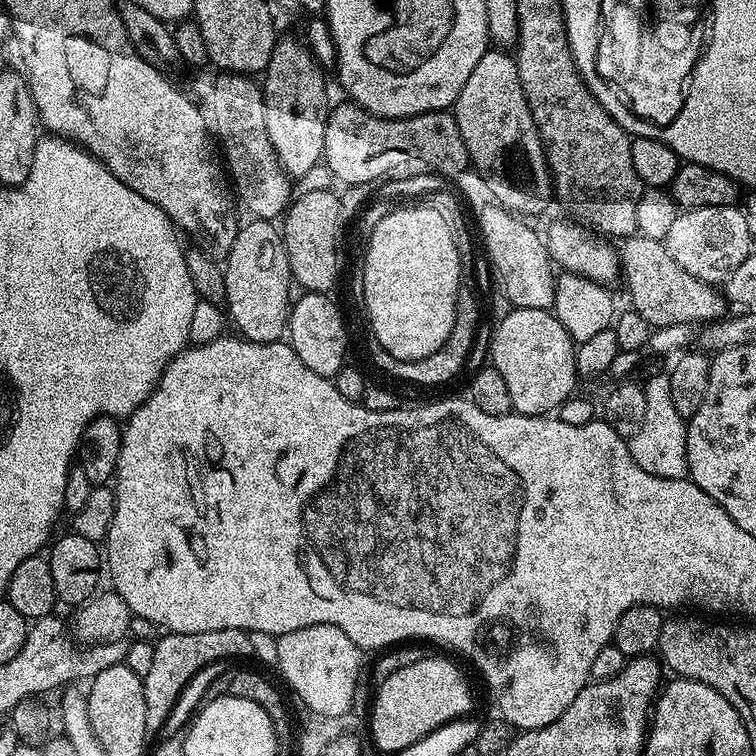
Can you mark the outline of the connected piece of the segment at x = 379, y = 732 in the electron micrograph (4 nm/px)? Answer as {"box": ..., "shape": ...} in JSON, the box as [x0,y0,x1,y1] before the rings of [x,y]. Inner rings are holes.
{"box":[372,654,472,754],"shape":[[[425,654],[411,666],[402,666],[402,670],[394,670],[386,682],[375,689],[376,701],[372,704],[372,740],[387,754],[393,754],[404,747],[413,746],[432,731],[438,730],[443,724],[452,720],[467,717],[472,711],[472,688],[464,677],[464,672],[452,660],[444,656]]]}

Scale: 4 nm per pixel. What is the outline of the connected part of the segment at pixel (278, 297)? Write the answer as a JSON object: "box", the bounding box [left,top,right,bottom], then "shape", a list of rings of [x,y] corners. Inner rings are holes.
{"box":[223,218,294,344],"shape":[[[252,218],[249,221],[245,228],[244,225],[237,227],[234,246],[223,265],[226,316],[231,323],[232,320],[236,323],[235,331],[243,339],[274,344],[285,335],[288,326],[290,297],[294,289],[292,271],[281,229],[271,220]]]}

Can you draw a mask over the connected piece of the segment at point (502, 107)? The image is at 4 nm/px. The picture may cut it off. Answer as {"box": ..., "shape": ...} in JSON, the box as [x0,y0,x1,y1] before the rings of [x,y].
{"box":[454,50,553,214],"shape":[[[489,50],[482,54],[482,58],[478,58],[478,66],[474,66],[466,86],[462,86],[462,94],[458,94],[454,115],[462,134],[462,142],[466,142],[471,167],[486,180],[495,203],[517,214],[540,212],[548,203],[553,203],[552,176],[548,173],[544,147],[540,145],[540,135],[534,126],[534,118],[530,114],[530,106],[518,78],[518,66],[507,51]]]}

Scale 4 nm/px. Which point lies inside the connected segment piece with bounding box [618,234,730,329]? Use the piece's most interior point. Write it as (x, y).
(661, 291)

